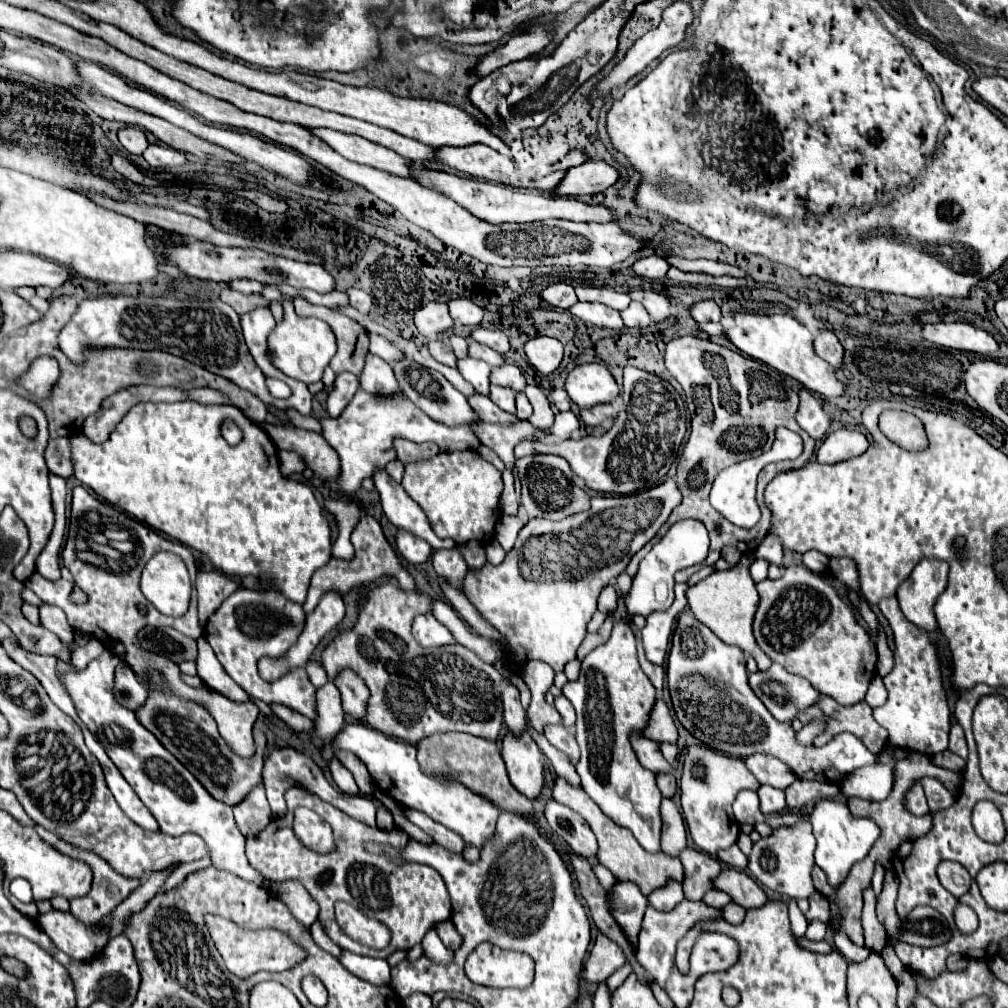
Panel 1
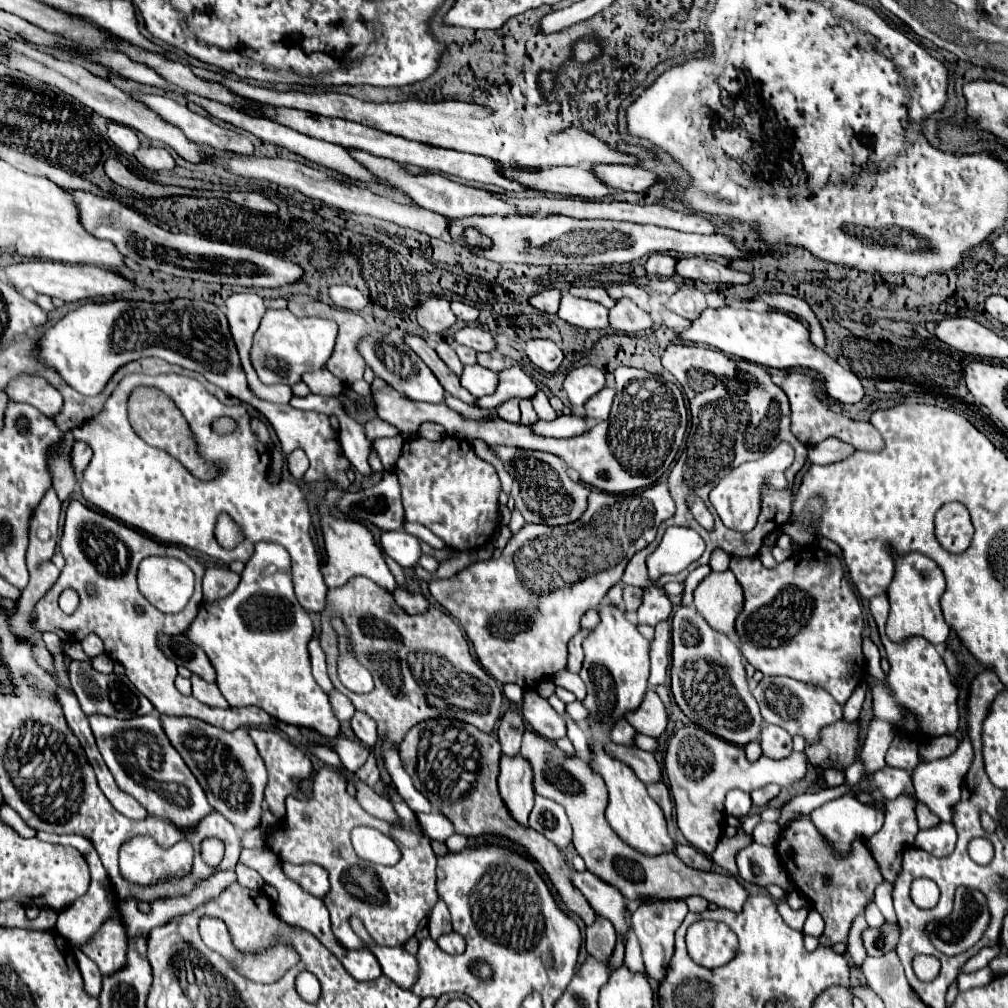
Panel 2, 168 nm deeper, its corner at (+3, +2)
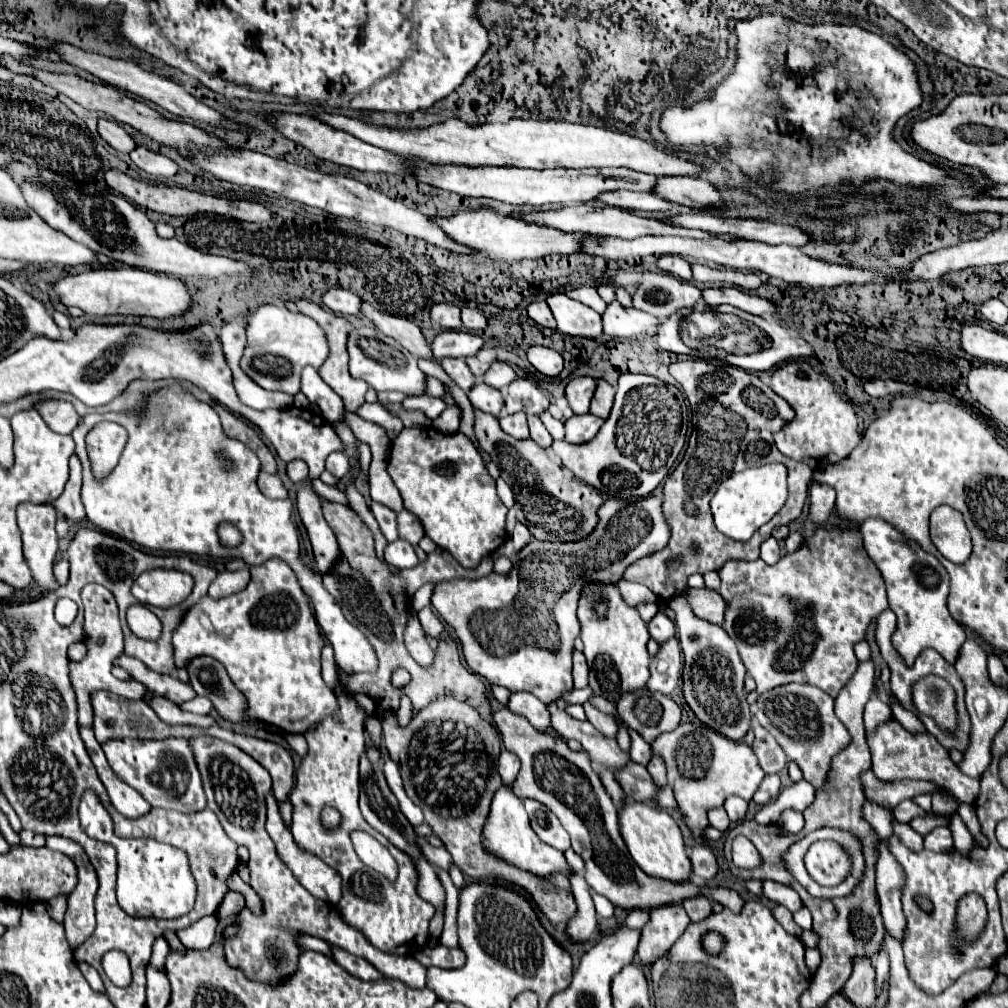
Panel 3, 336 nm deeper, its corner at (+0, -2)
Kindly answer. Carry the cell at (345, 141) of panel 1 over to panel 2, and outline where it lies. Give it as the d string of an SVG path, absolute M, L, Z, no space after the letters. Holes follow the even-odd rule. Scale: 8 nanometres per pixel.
M347 149L349 155L359 161L363 167L367 167L373 175L389 181L391 185L395 185L397 189L401 189L403 193L407 193L419 207L423 209L429 209L429 211L435 211L439 215L445 215L445 217L467 217L467 215L491 215L491 213L497 213L497 215L517 215L515 209L507 209L507 205L503 205L503 201L499 201L497 197L491 197L489 191L485 189L475 189L475 187L469 187L469 185L461 185L461 183L455 183L451 181L449 177L445 175L439 175L439 173L425 173L425 175L413 175L409 173L399 161L391 161L387 157L377 157L377 155L371 155L371 153L365 153L363 149Z

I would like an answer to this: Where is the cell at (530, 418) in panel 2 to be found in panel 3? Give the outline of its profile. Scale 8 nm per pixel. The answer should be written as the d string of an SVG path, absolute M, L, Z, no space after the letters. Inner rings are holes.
M528 417L528 427L530 427L532 441L538 443L542 449L550 449L550 445L552 445L552 437L550 437L550 433L546 431L546 427L542 425L540 417Z

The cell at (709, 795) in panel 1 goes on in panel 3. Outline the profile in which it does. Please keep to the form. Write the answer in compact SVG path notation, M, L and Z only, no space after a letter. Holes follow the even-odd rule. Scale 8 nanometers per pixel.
M682 723L674 731L658 735L650 747L652 755L662 757L666 763L668 785L672 787L680 811L684 813L684 823L692 829L694 835L700 837L702 829L708 827L708 809L724 805L726 797L730 795L740 795L742 799L750 801L764 777L758 759L746 743L730 741L714 729L708 729L704 723Z

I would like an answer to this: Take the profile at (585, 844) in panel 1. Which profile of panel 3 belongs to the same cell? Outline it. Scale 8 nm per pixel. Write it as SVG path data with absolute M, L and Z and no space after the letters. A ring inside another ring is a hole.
M524 799L524 809L530 817L530 825L532 825L534 833L544 843L556 847L558 851L566 851L570 847L570 837L568 837L566 829L562 829L560 821L554 817L554 813L546 805L542 805L534 799Z

